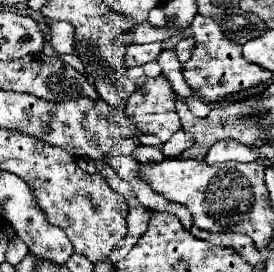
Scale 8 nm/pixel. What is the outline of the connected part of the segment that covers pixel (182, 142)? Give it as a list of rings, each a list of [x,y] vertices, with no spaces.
[[[179,130],[169,142],[165,142],[165,146],[163,146],[163,154],[165,154],[165,156],[171,156],[171,158],[177,158],[183,150],[187,150],[187,146],[191,146],[191,142],[193,142],[191,134]]]

